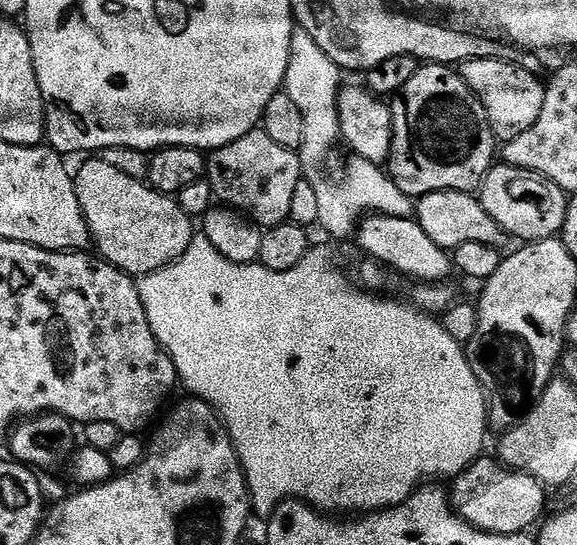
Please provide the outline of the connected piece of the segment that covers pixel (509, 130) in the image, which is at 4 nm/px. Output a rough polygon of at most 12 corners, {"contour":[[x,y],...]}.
{"contour":[[498,58],[459,73],[485,109],[494,139],[539,120],[546,83]]}

